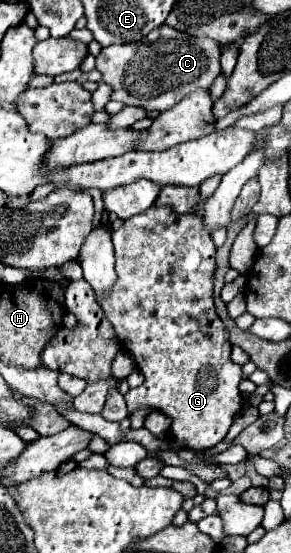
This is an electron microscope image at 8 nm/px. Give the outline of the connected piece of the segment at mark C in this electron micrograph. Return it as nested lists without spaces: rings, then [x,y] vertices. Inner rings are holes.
[[[168,25],[148,33],[142,41],[128,45],[110,45],[96,57],[96,69],[102,73],[104,83],[112,87],[112,99],[124,105],[138,105],[148,111],[166,111],[194,89],[210,89],[212,81],[220,75],[220,45],[212,39],[190,37]]]

